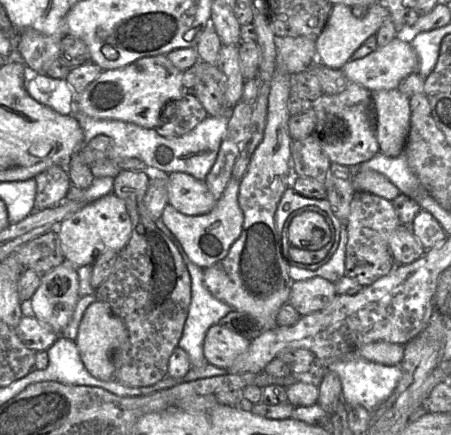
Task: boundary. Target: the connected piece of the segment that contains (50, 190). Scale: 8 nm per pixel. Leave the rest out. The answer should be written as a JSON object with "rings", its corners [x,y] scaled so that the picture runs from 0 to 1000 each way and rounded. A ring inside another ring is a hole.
{"rings":[[[120,379],[75,411],[82,439],[73,485],[93,485],[135,464],[160,425],[144,379]]]}

